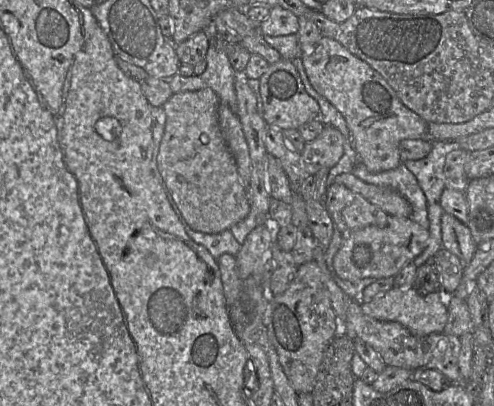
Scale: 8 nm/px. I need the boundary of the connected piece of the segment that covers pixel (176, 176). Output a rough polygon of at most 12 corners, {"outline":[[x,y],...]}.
{"outline":[[211,88],[173,93],[156,158],[185,222],[250,212]]}

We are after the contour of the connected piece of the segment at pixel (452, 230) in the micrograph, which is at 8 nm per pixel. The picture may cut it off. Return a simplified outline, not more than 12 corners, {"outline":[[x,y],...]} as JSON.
{"outline":[[444,212],[445,249],[464,264],[478,245],[464,223]]}

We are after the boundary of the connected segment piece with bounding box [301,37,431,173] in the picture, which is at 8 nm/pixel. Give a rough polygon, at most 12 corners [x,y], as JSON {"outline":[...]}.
{"outline":[[322,37],[301,60],[345,118],[358,162],[397,168],[428,123],[376,70]]}

